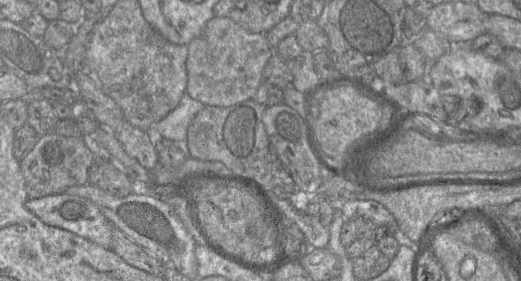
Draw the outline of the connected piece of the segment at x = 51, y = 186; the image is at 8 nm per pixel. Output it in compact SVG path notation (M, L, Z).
M55 132L40 136L35 146L20 160L28 198L64 193L72 186L88 183L88 170L94 159L81 137L65 137Z

